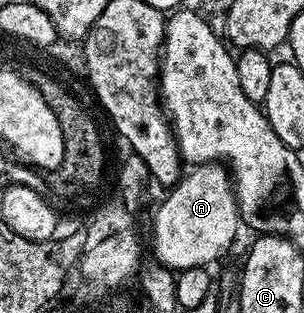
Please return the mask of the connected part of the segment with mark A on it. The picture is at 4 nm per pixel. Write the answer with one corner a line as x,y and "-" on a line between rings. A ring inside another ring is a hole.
196,165
188,169
166,194
167,199
156,208
155,219
151,222
158,265
176,272
198,266
210,267
211,262
217,261
234,244
235,233
241,230
233,179
226,165

